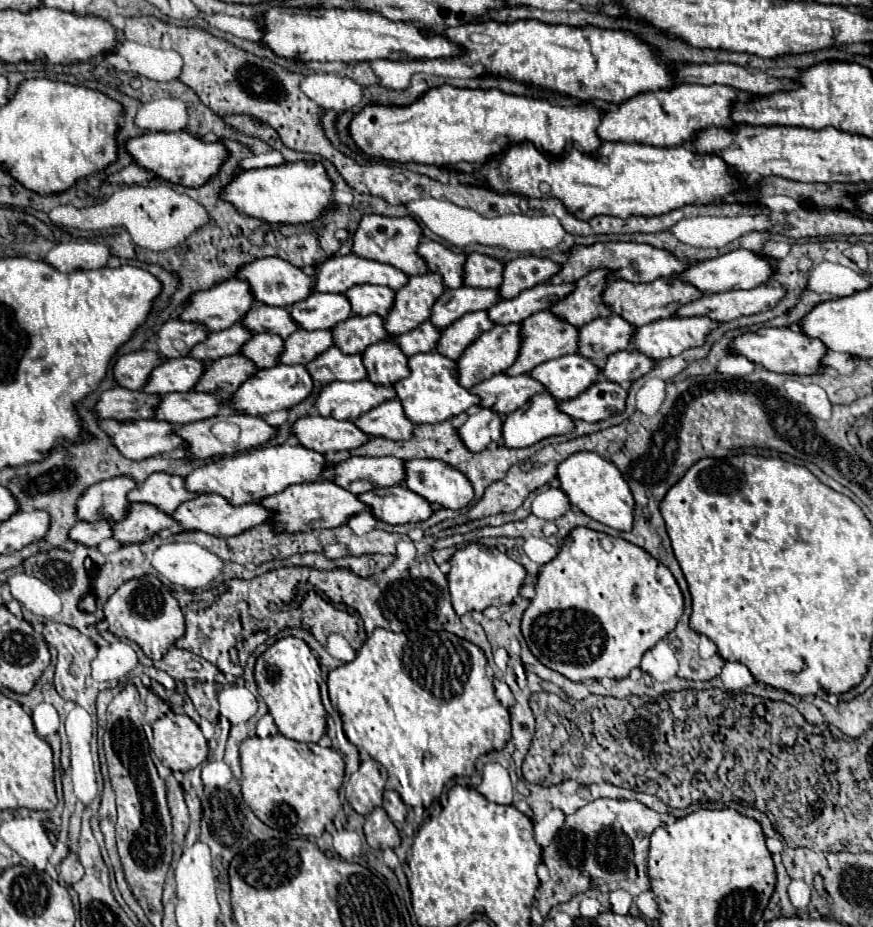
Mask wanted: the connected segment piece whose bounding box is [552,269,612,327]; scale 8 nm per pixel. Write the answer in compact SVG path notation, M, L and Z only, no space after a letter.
M592 271L586 277L576 281L576 289L552 305L552 311L572 323L574 327L582 327L596 317L608 317L612 313L610 307L604 305L602 293L608 283L608 271Z

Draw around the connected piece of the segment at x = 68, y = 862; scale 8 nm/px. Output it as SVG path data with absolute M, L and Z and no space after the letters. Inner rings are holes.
M66 857L60 867L58 867L58 877L66 883L66 885L74 885L76 881L80 881L84 875L84 867L80 865L80 861L76 857Z

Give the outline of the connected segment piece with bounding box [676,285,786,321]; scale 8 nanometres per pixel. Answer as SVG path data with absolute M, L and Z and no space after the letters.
M760 285L748 291L724 291L708 293L698 301L692 301L678 309L678 317L706 315L716 321L732 321L742 315L754 315L770 311L786 295L784 287Z

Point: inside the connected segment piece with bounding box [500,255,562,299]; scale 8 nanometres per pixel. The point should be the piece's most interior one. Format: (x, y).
(525, 272)

